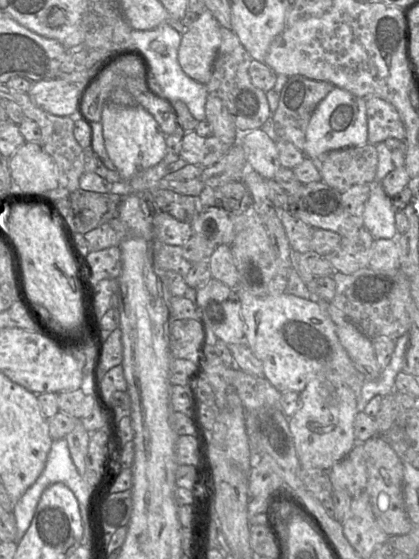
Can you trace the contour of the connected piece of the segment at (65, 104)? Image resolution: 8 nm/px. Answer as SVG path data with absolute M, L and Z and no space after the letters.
M61 79L33 83L27 93L30 100L43 111L58 117L76 117L79 109L80 85Z

